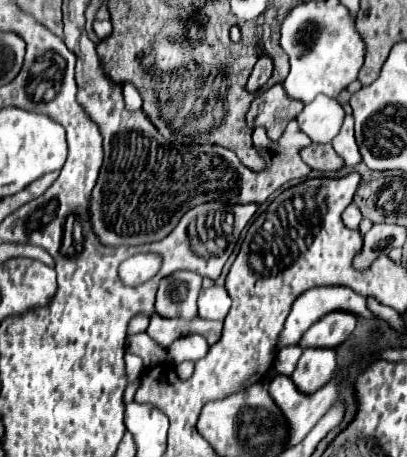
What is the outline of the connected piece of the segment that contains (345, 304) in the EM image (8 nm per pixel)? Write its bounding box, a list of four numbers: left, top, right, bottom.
[278,287,372,351]

